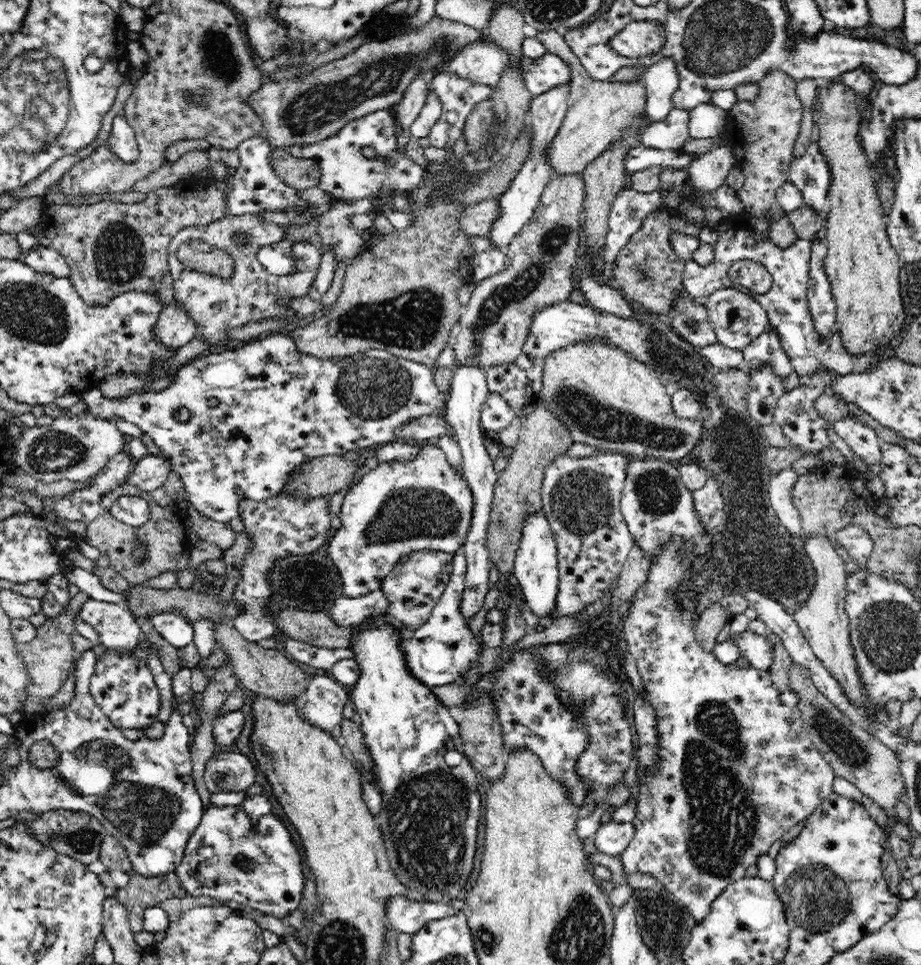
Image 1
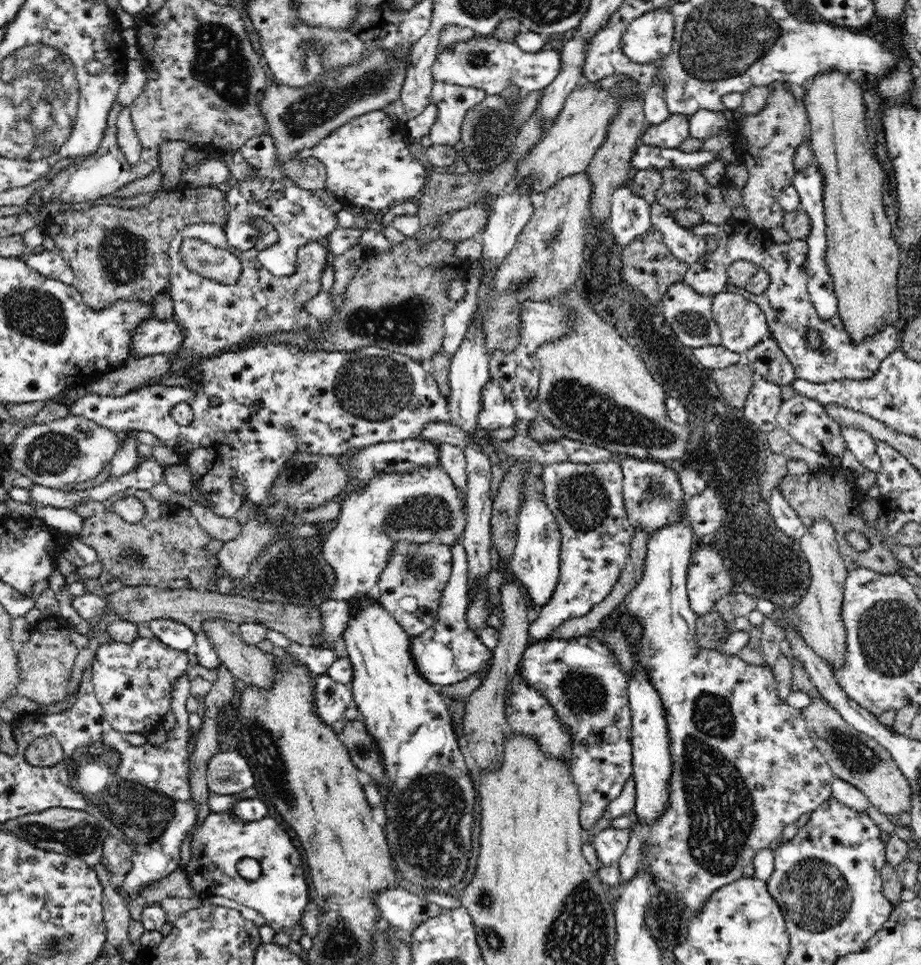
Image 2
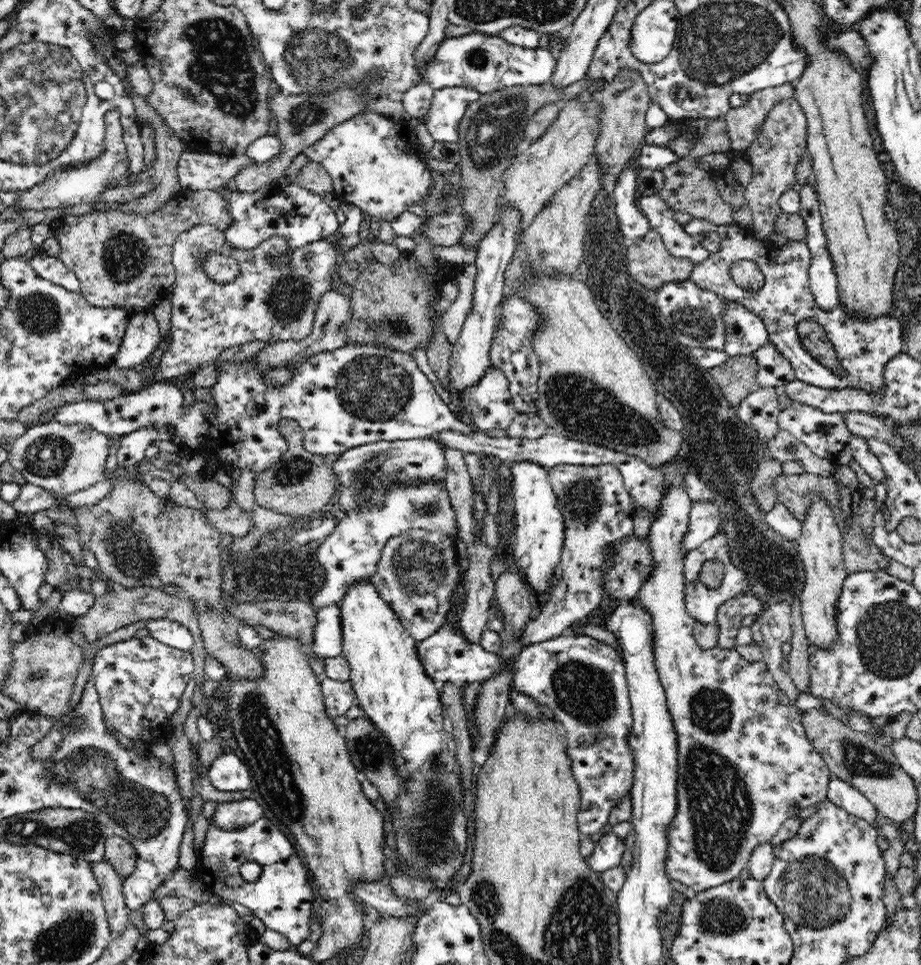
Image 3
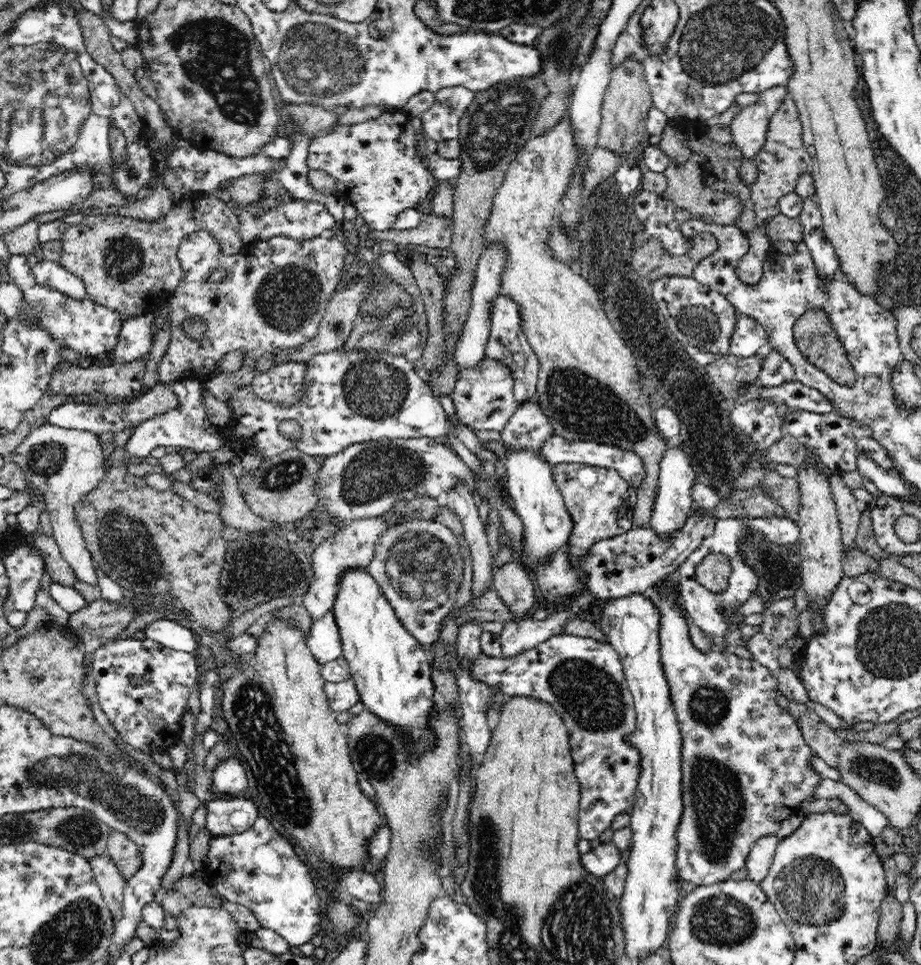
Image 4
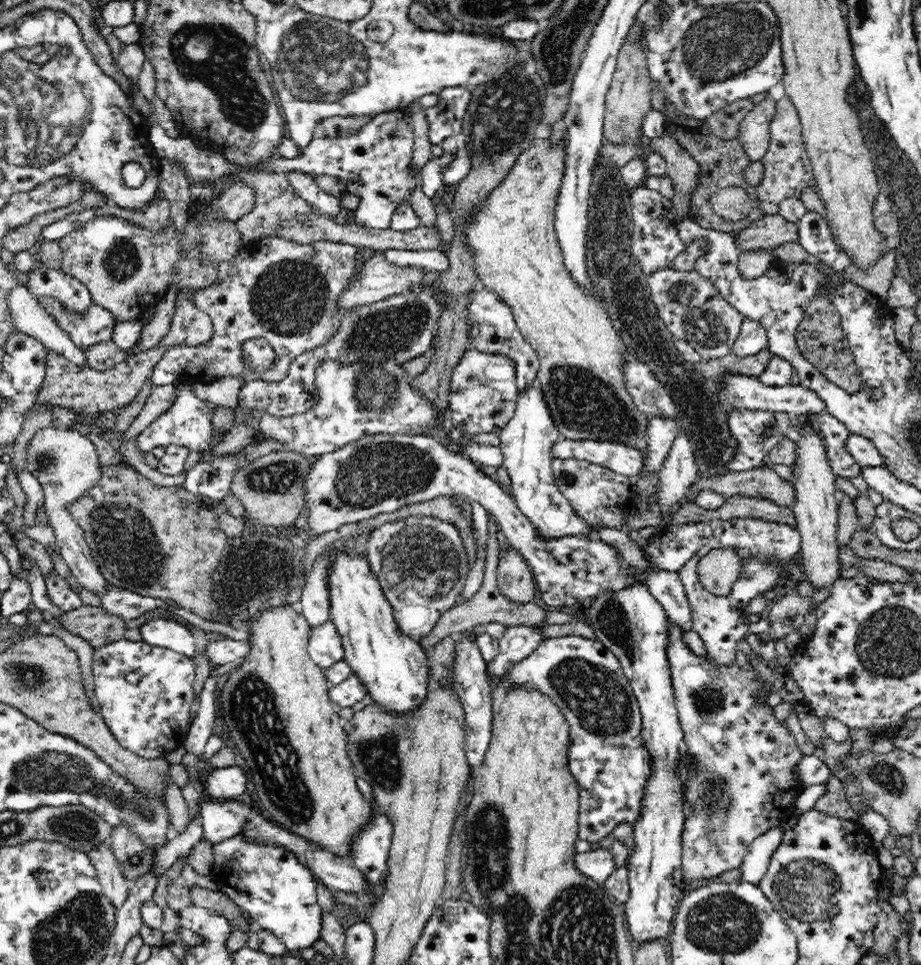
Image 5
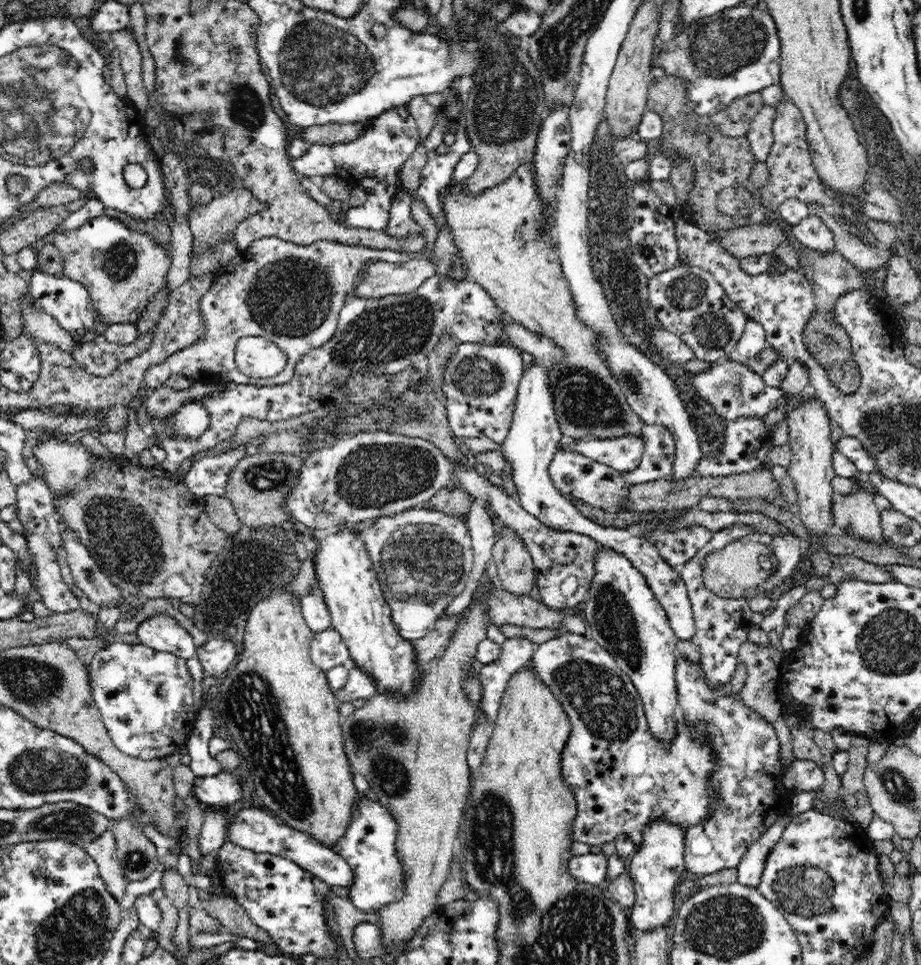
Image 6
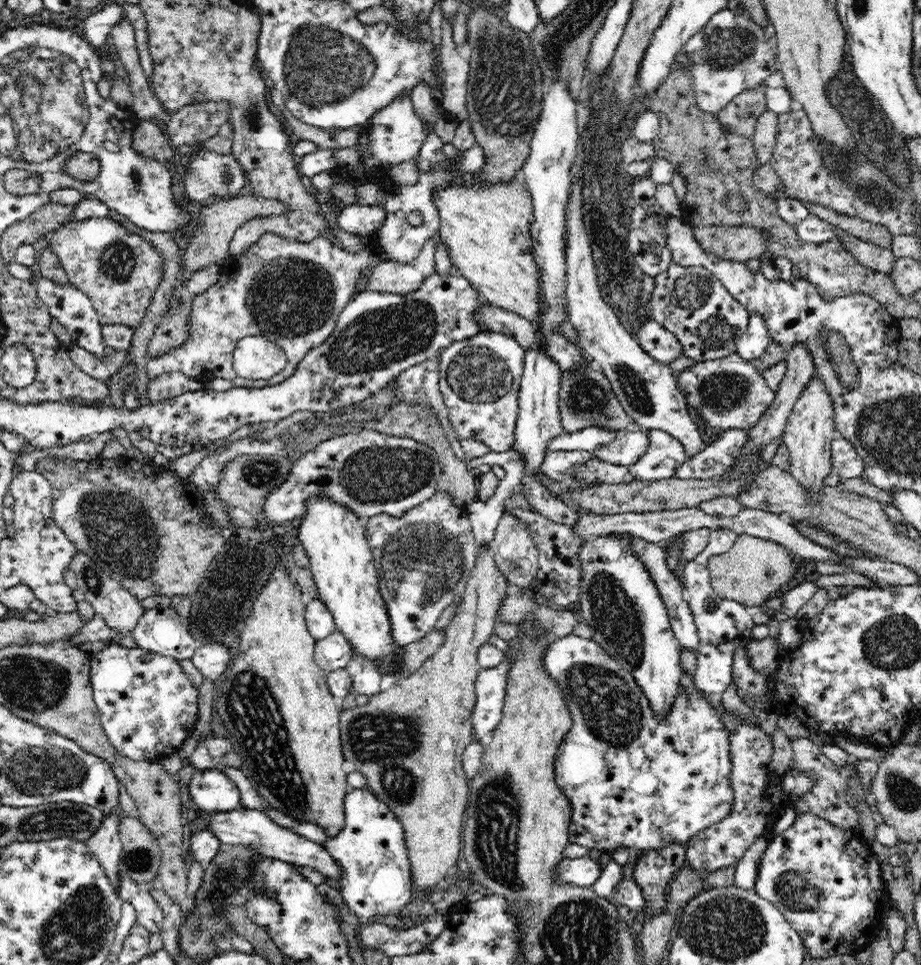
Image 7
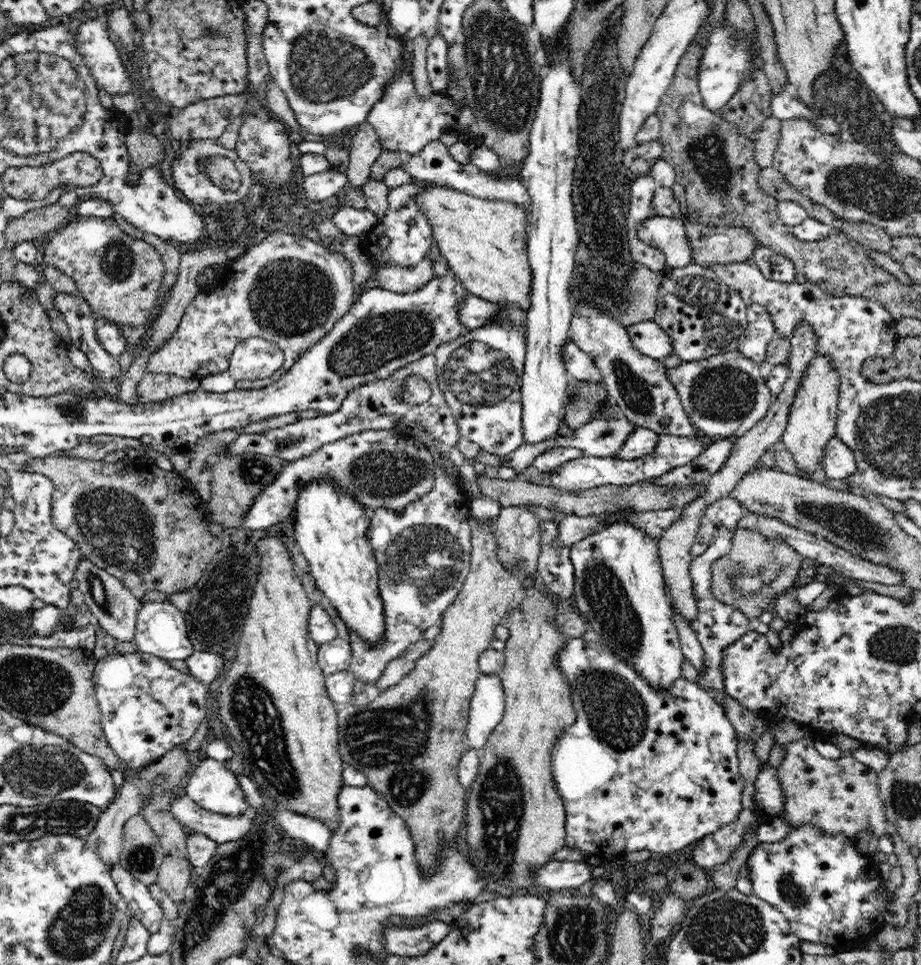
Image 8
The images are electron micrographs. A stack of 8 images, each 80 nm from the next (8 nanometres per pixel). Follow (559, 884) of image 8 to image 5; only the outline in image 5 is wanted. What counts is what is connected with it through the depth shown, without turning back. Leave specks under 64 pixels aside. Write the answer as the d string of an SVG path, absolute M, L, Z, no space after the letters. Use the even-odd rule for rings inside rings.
M602 847L582 854L577 853L574 864L578 872L601 885L615 869L613 851Z

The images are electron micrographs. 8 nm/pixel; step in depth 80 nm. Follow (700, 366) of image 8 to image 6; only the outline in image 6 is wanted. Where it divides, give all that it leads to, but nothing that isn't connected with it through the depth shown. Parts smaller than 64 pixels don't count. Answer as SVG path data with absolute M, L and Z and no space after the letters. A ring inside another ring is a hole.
M734 355L730 359L726 359L721 363L712 363L710 368L695 373L692 381L697 392L705 397L705 400L708 400L716 409L716 413L724 416L726 421L744 418L744 416L761 418L768 411L774 410L790 412L800 406L804 396L804 392L797 395L788 395L784 389L766 385L761 374L746 367L742 360L735 359Z

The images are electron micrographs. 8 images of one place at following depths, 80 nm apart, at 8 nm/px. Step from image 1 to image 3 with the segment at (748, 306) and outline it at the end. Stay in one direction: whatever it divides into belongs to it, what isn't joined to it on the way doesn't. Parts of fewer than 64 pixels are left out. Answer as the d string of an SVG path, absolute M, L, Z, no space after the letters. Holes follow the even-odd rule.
M723 299L722 322L726 325L724 352L730 357L748 356L769 342L764 321L758 314L740 305L740 302Z

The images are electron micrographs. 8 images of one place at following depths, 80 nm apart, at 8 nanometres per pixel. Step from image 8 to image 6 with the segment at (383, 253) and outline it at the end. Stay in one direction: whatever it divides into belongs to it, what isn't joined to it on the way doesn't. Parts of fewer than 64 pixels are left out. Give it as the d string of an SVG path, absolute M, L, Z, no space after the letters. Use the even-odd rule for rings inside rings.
M464 123L457 126L454 138L455 142L449 146L447 154L436 155L427 161L425 168L422 168L421 183L416 191L416 198L426 204L428 212L435 218L435 223L439 227L444 224L443 207L440 205L440 190L453 183L452 176L455 174L457 163L464 154L472 150ZM410 191L401 192L395 196L389 210L390 220L383 230L386 234L396 238L408 238L408 236L423 232L422 227L410 215L412 202L414 198L410 195Z

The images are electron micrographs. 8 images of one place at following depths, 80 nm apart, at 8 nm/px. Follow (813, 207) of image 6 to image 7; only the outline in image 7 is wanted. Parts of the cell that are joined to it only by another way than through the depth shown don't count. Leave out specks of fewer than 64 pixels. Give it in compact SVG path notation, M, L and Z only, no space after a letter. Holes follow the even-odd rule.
M834 228L834 234L850 254L852 254L860 264L873 271L890 274L895 261L895 256L891 248L882 248L876 244L868 244L842 228Z

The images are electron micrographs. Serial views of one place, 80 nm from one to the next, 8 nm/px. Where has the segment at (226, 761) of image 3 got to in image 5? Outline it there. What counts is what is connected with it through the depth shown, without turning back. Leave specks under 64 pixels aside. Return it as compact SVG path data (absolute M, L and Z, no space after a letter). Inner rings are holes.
M237 765L214 769L204 786L202 799L237 800L246 798L248 776Z

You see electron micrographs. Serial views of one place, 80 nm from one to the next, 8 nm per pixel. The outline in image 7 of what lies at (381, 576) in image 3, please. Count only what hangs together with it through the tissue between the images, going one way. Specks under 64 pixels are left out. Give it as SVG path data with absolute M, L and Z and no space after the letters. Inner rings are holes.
M436 488L430 500L410 508L403 516L381 514L365 521L366 541L372 550L379 577L379 592L387 607L391 632L398 647L406 648L408 644L430 634L442 612L465 591L478 554L473 526L468 516L467 510L462 505L455 504L450 493Z

